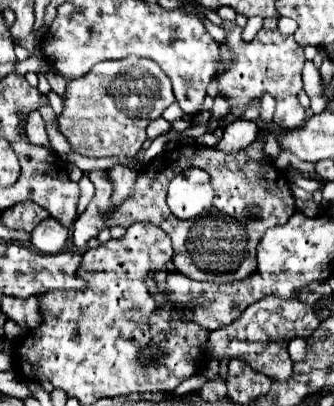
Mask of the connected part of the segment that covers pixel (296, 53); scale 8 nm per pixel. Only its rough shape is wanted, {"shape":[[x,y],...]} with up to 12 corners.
{"shape":[[224,22],[234,62],[218,70],[232,106],[270,92],[274,124],[304,124],[306,58],[294,36],[260,30],[244,42]]}

